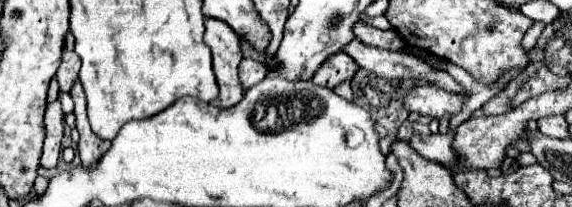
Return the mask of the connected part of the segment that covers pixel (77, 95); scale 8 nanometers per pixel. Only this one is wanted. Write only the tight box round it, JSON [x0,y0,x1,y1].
[71,81,111,169]

